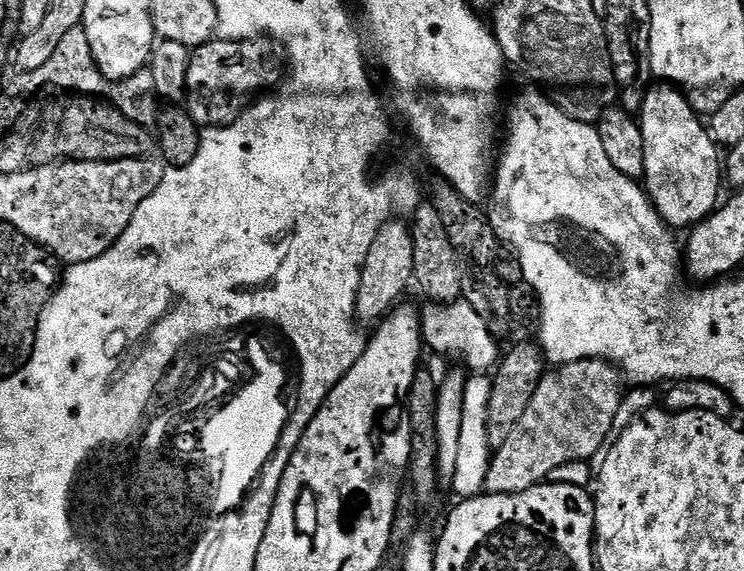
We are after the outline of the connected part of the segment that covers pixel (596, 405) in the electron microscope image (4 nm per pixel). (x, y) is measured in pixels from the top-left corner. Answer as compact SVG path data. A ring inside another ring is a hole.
M579 359L578 362L562 364L547 371L514 432L510 434L510 438L506 438L503 446L495 449L491 455L485 491L520 493L535 484L543 483L558 466L591 461L612 430L624 395L622 382L624 383L624 380L620 370L605 360Z

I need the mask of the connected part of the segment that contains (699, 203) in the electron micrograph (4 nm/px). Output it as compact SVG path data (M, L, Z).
M667 82L648 89L638 119L646 150L642 184L660 217L673 230L688 230L707 220L718 207L722 152L705 121L700 121L683 91Z

